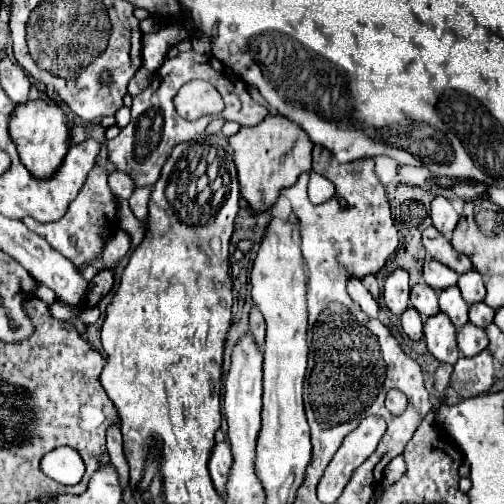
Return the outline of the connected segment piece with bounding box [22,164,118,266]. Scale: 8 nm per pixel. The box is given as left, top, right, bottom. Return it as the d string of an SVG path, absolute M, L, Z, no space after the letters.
M94 164L94 168L88 172L88 178L86 178L82 190L70 202L68 212L58 222L42 224L28 216L24 216L22 222L29 230L48 240L48 244L52 248L56 248L60 254L64 254L64 257L68 258L74 266L90 264L104 252L108 240L118 230L118 198L108 188L106 178L108 178L108 170L100 164Z

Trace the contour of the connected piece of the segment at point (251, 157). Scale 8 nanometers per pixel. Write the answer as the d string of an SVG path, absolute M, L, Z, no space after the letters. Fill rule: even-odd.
M266 116L252 128L240 128L228 142L234 148L240 194L254 210L268 210L274 206L282 188L292 186L302 172L310 172L314 144L302 128L284 116Z

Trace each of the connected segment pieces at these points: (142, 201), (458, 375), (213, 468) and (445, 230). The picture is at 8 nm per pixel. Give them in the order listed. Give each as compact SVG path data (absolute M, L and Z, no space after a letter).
M150 186L136 188L134 194L132 194L132 198L128 200L130 210L134 212L134 216L138 220L144 220L148 216L148 200L150 200Z
M488 350L478 356L462 356L454 366L450 386L460 394L460 398L474 398L486 394L494 384L492 354Z
M228 442L216 444L210 456L210 476L214 488L220 496L224 496L224 484L228 482L228 470L232 468L232 452L228 450Z
M438 196L438 198L432 200L432 210L430 210L430 214L432 214L434 228L440 230L444 236L450 236L450 234L452 234L452 230L456 228L456 222L458 222L458 218L460 218L460 216L456 214L456 210L452 208L452 204L450 204L446 198L442 198L442 196Z

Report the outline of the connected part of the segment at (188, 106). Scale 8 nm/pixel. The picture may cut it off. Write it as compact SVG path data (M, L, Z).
M188 82L180 88L174 98L176 110L186 120L196 120L204 114L220 114L224 110L224 100L220 92L208 82Z

